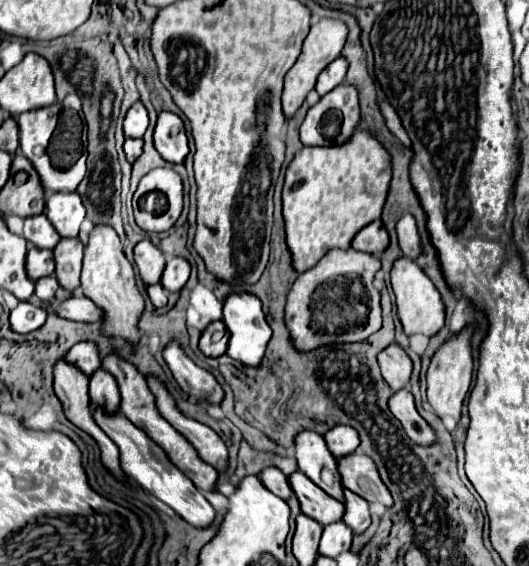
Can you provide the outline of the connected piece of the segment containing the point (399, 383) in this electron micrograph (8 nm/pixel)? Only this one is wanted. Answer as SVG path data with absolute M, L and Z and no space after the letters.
M391 342L385 350L381 350L377 360L379 360L381 376L391 386L393 392L409 386L411 368L413 368L411 358L407 356L407 352L397 342Z

